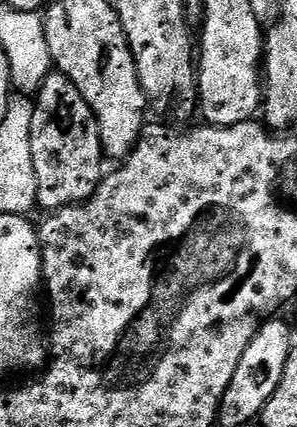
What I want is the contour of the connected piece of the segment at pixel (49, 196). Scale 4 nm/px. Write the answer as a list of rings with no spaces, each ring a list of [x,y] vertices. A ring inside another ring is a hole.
[[[50,74],[36,93],[31,131],[38,204],[52,213],[92,198],[103,178],[101,129],[97,124],[97,114],[67,76]]]

